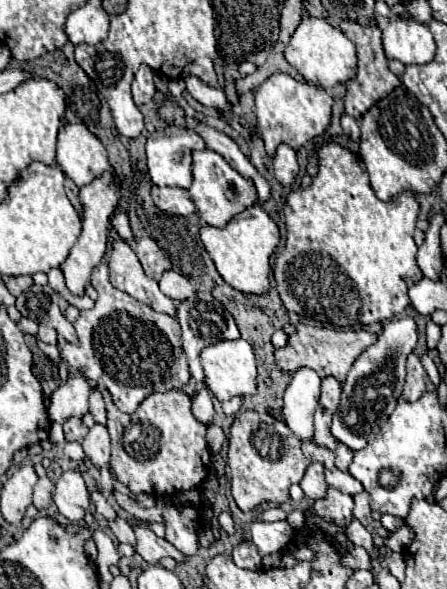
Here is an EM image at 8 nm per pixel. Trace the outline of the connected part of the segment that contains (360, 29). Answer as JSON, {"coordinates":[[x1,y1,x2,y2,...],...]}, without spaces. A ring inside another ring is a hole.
{"coordinates":[[340,19,338,25,356,43,356,49,358,49,358,73,356,73,354,79,344,83,346,85,346,95,344,95,346,113,358,119,380,97,388,95,394,87,398,87,400,79,388,69,388,59,386,59,384,49,382,49,382,33,380,33,378,25,362,25,362,23,352,21,352,19]]}

